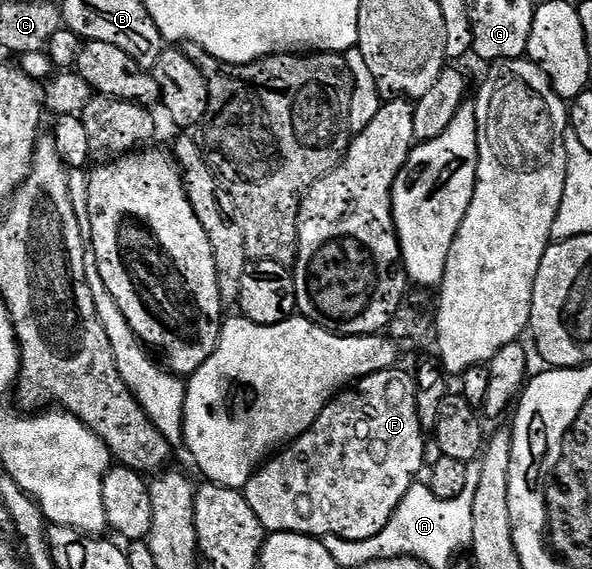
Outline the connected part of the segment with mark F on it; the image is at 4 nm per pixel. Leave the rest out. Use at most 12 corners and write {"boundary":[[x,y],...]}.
{"boundary":[[371,373],[250,479],[271,533],[378,537],[416,484],[415,379]]}

